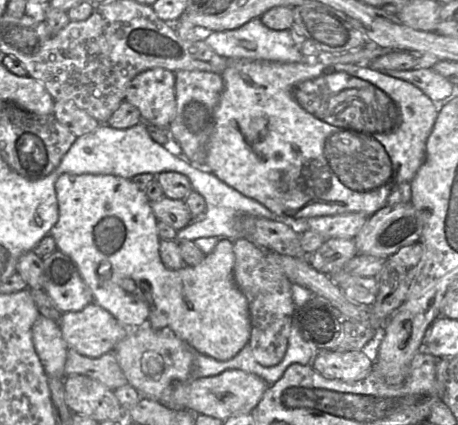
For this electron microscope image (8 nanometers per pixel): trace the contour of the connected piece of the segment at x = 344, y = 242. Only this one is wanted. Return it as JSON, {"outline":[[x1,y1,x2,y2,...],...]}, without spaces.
{"outline":[[330,238,326,240,315,252,308,254,308,260,317,271,324,274,334,274,357,254,358,250,354,239]]}

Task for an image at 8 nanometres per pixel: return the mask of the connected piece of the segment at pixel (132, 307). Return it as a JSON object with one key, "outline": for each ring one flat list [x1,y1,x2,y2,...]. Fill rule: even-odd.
{"outline":[[64,173,55,183,55,191,59,218,50,235,55,240,56,249,75,263,93,296,93,302,111,313,121,325,129,330,148,325,152,311,162,311,168,318,168,331,196,352,218,361,232,359,248,344,251,333,250,310,247,298,234,279,233,240,219,239,213,251,205,255,199,264,171,270,160,259,161,239,151,202,131,179,104,174],[142,282,147,282,148,291,141,288]]}

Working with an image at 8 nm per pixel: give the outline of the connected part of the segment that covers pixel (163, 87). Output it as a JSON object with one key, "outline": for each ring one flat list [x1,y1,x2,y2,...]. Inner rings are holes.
{"outline":[[153,68,136,75,128,84,125,101,139,109,142,121,169,128,176,114,175,72]]}

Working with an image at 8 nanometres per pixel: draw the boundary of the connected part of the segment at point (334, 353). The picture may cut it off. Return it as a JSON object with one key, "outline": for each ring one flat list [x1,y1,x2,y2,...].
{"outline":[[319,350,312,360,312,367,328,379,356,382,364,379,372,370,374,362,362,350]]}

